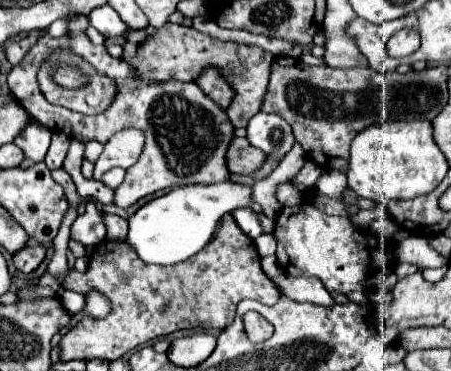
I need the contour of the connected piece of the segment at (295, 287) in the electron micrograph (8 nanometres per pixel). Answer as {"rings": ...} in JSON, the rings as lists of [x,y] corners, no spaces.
{"rings":[[[283,273],[273,281],[279,287],[279,291],[283,295],[287,295],[289,299],[295,299],[301,303],[325,305],[325,307],[335,305],[335,299],[329,295],[329,291],[317,279],[295,279],[295,277]]]}

